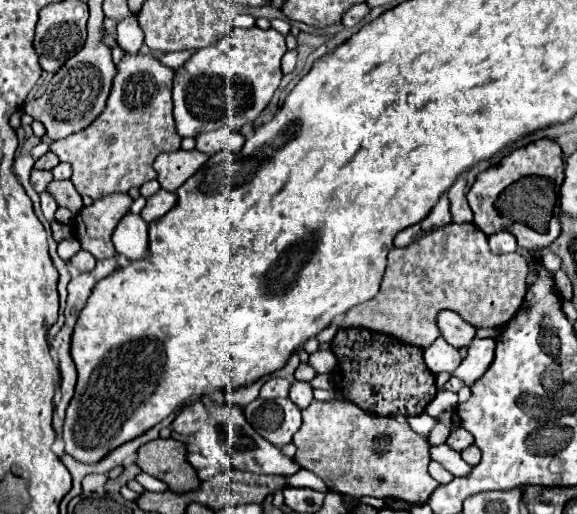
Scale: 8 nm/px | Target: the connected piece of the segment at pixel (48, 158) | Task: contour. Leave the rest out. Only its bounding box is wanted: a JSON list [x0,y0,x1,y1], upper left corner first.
[34,152,60,170]

